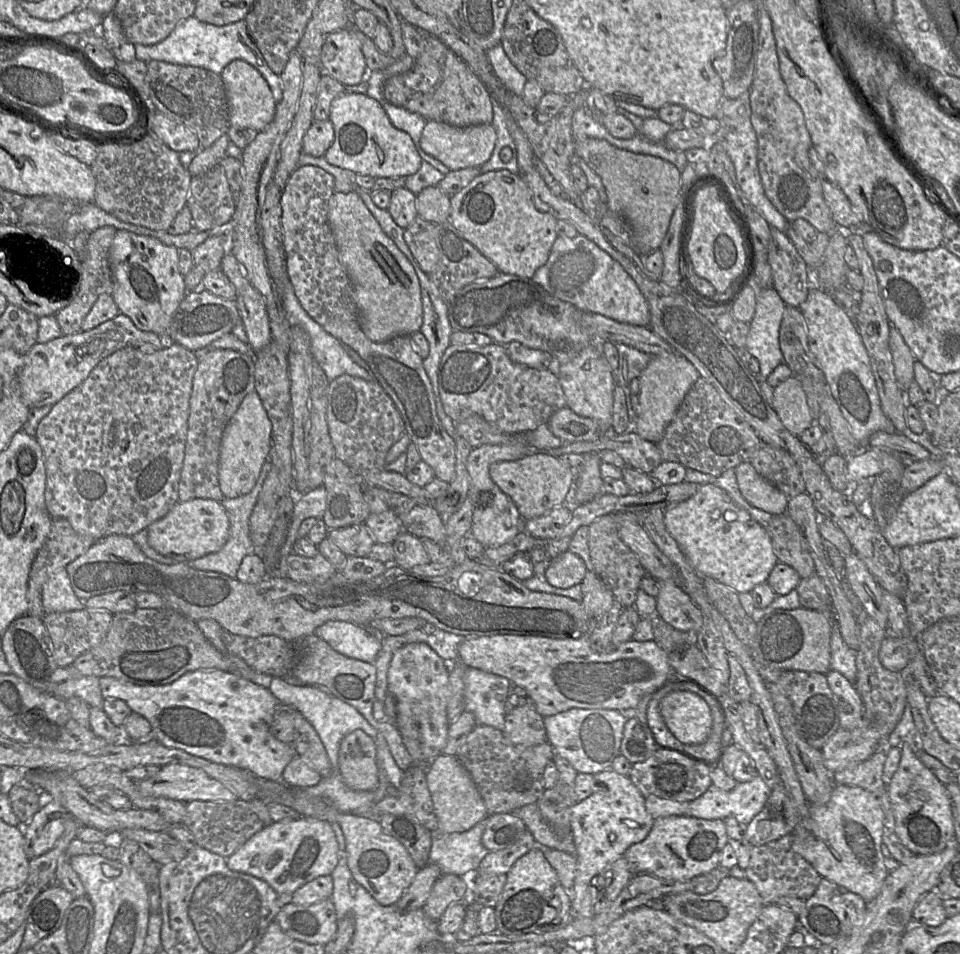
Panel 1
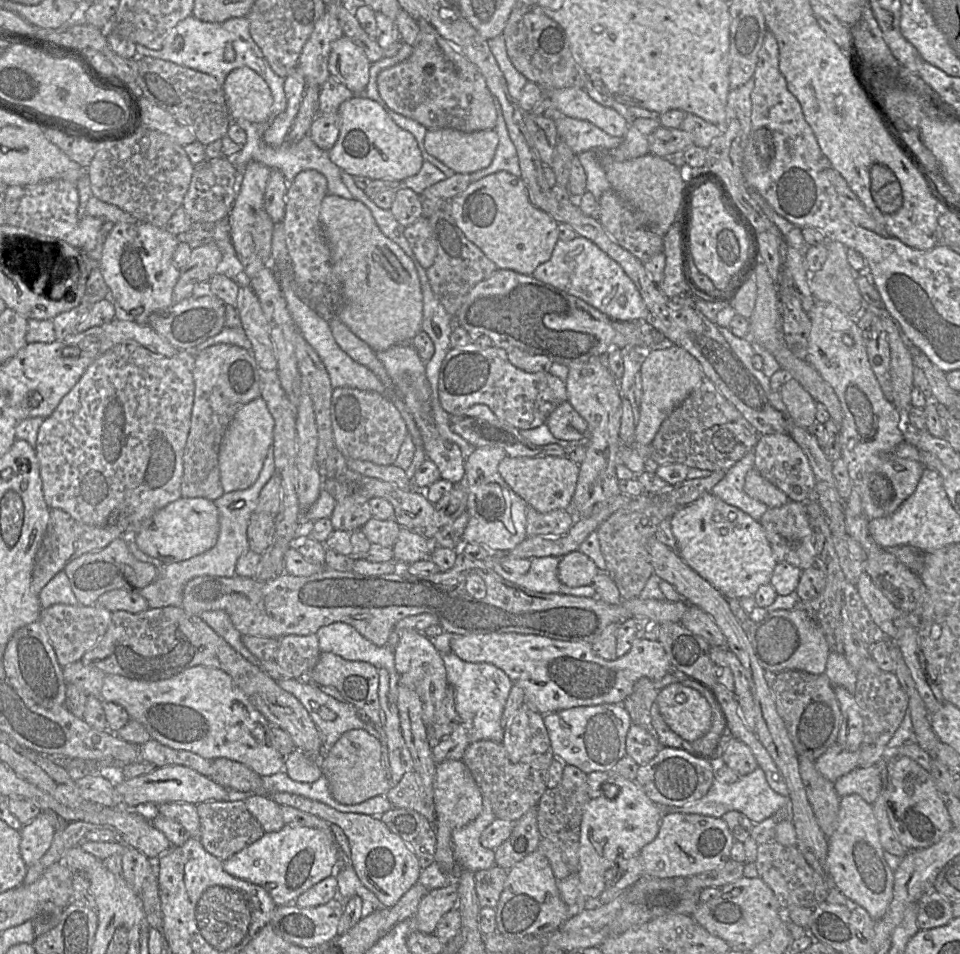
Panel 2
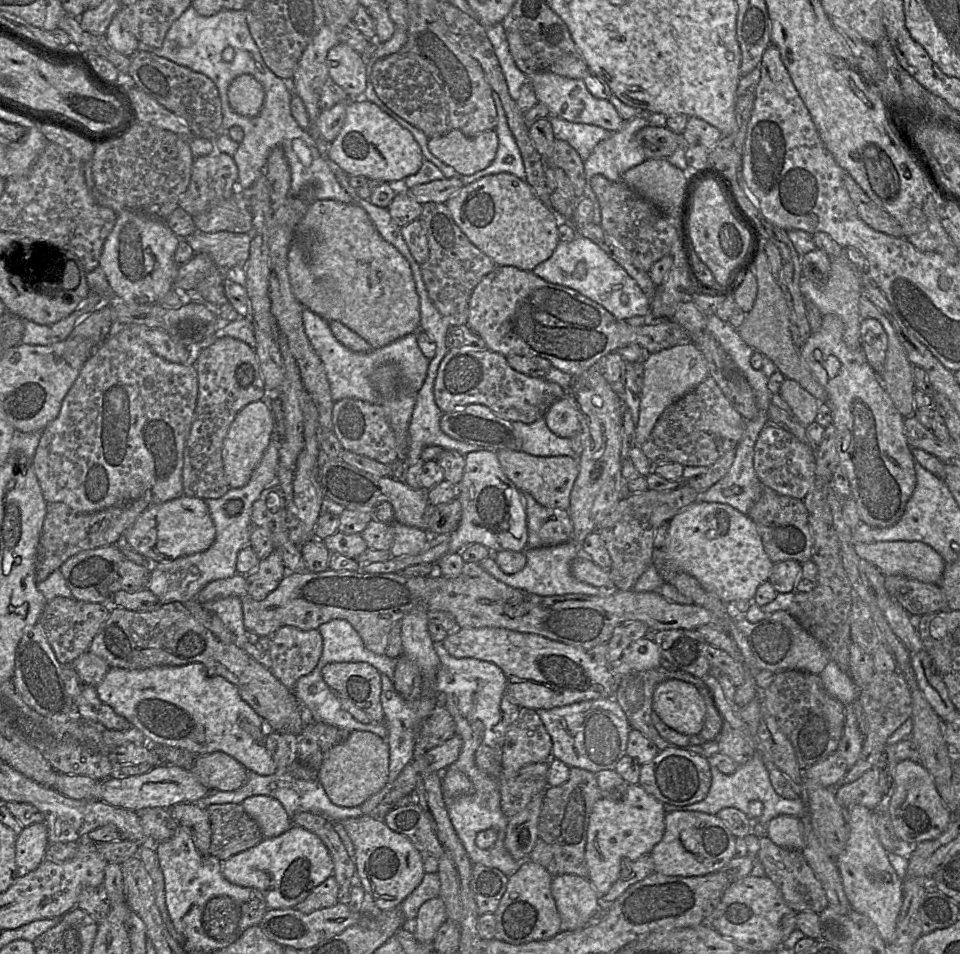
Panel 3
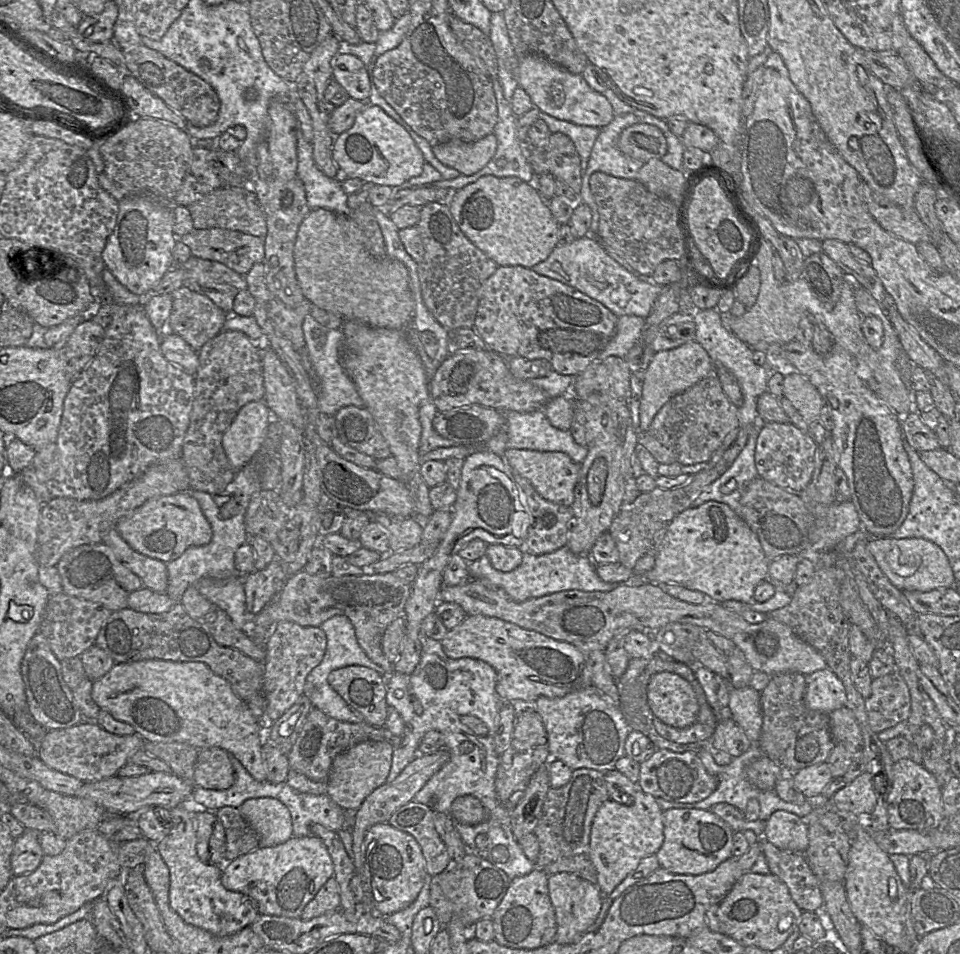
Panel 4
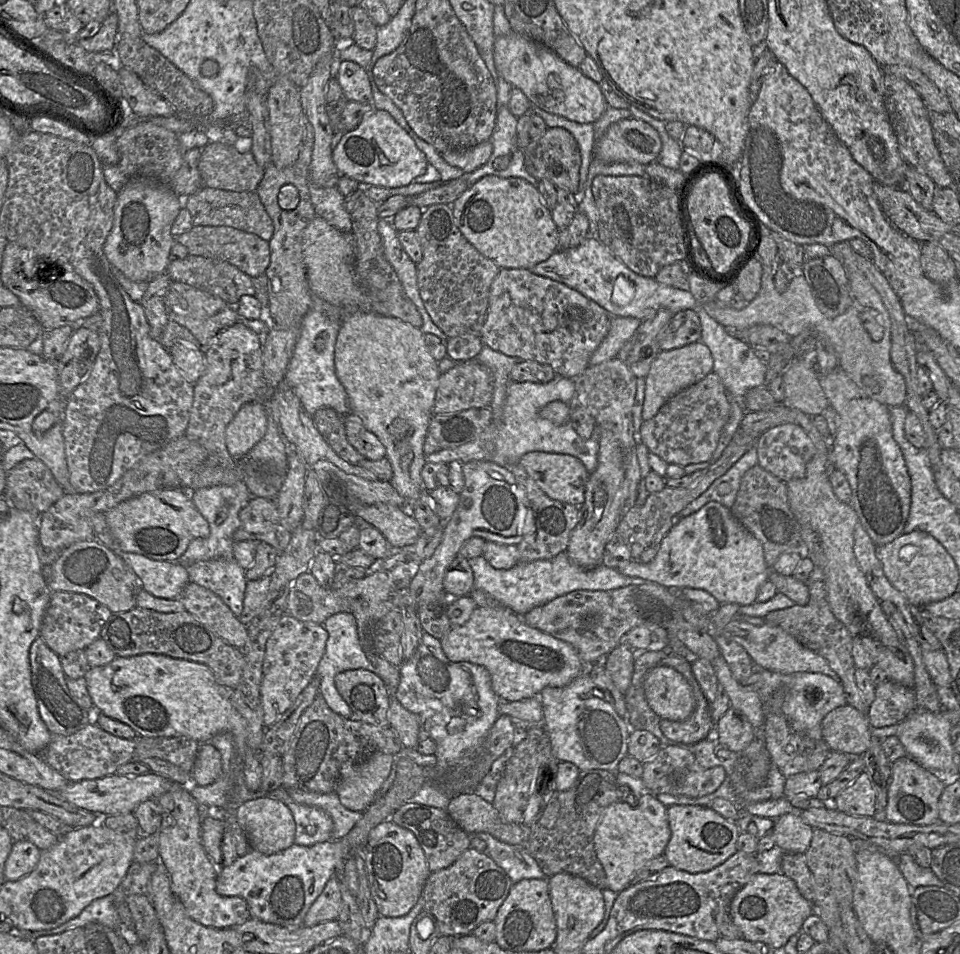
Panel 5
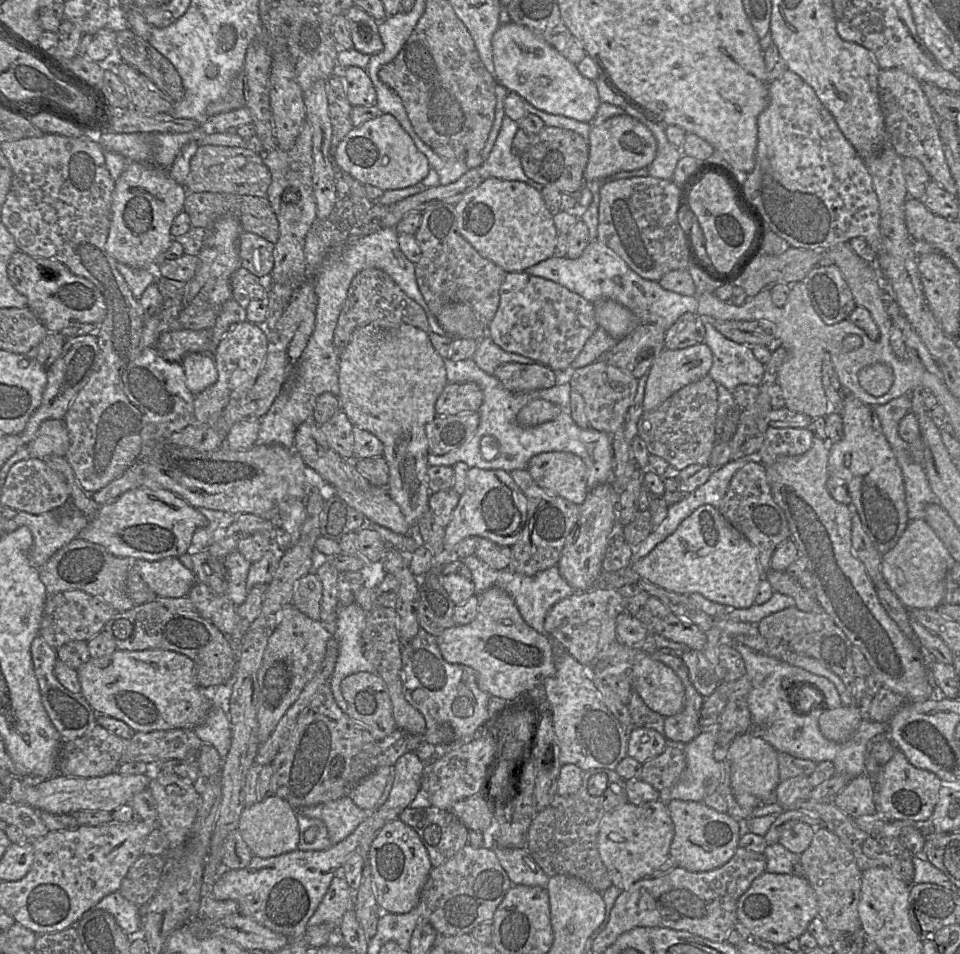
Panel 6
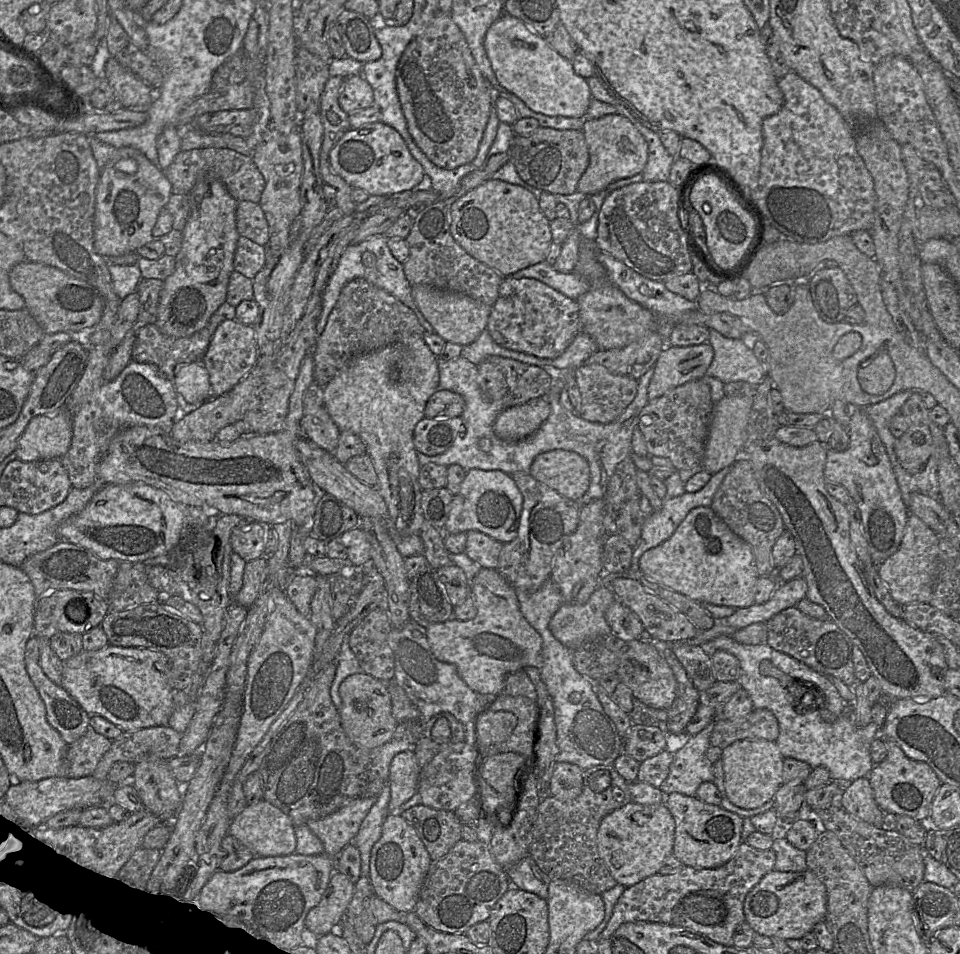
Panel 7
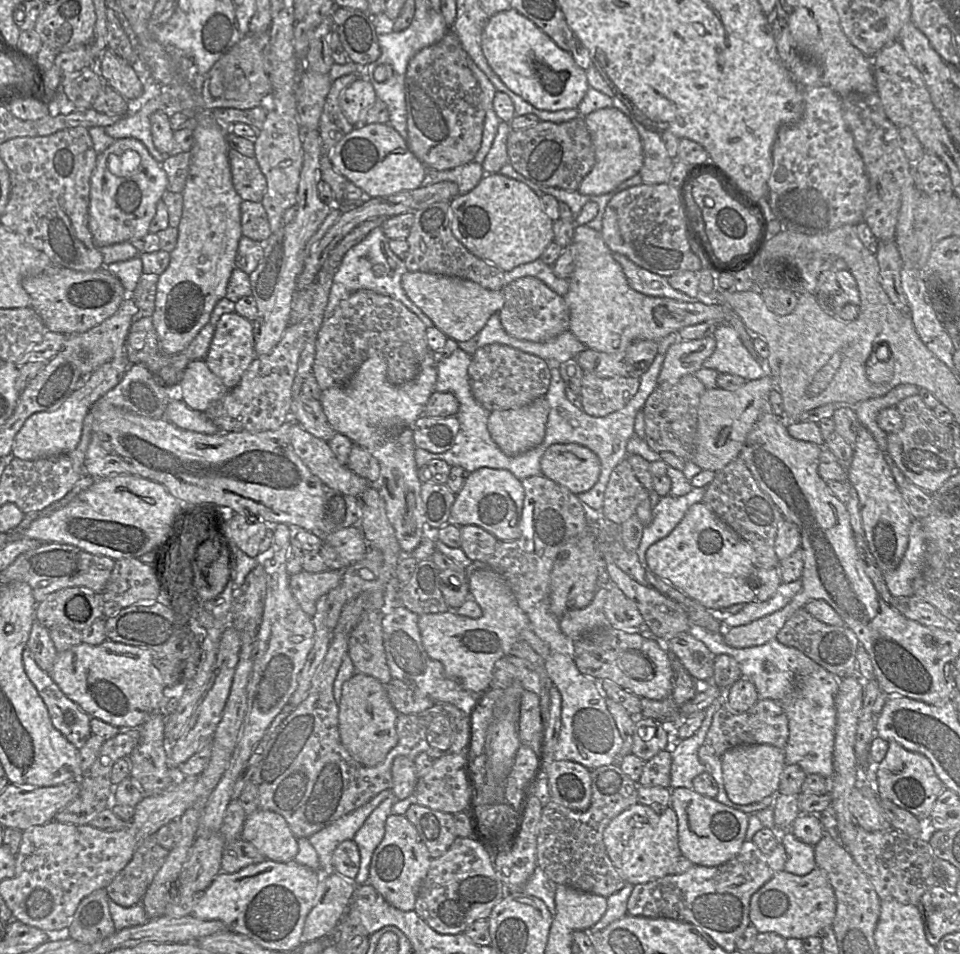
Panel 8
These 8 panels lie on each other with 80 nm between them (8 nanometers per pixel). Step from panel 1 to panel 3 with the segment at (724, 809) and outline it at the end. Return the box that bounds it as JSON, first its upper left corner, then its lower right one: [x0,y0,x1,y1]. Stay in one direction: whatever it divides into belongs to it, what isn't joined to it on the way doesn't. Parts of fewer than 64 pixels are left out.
[663,752,806,825]

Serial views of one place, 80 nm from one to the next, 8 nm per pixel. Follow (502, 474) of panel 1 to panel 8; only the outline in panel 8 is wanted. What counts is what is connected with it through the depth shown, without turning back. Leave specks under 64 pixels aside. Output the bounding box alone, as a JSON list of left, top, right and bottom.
[541,443,601,495]

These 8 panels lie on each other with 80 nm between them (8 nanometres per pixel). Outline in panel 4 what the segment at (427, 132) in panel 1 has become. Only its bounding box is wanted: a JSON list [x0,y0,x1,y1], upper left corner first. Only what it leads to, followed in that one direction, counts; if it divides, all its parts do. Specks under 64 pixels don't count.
[432,133,497,176]

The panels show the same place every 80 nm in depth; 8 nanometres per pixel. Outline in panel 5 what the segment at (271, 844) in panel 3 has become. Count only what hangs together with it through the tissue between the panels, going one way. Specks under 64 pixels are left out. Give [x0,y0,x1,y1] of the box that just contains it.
[216,756,425,929]

